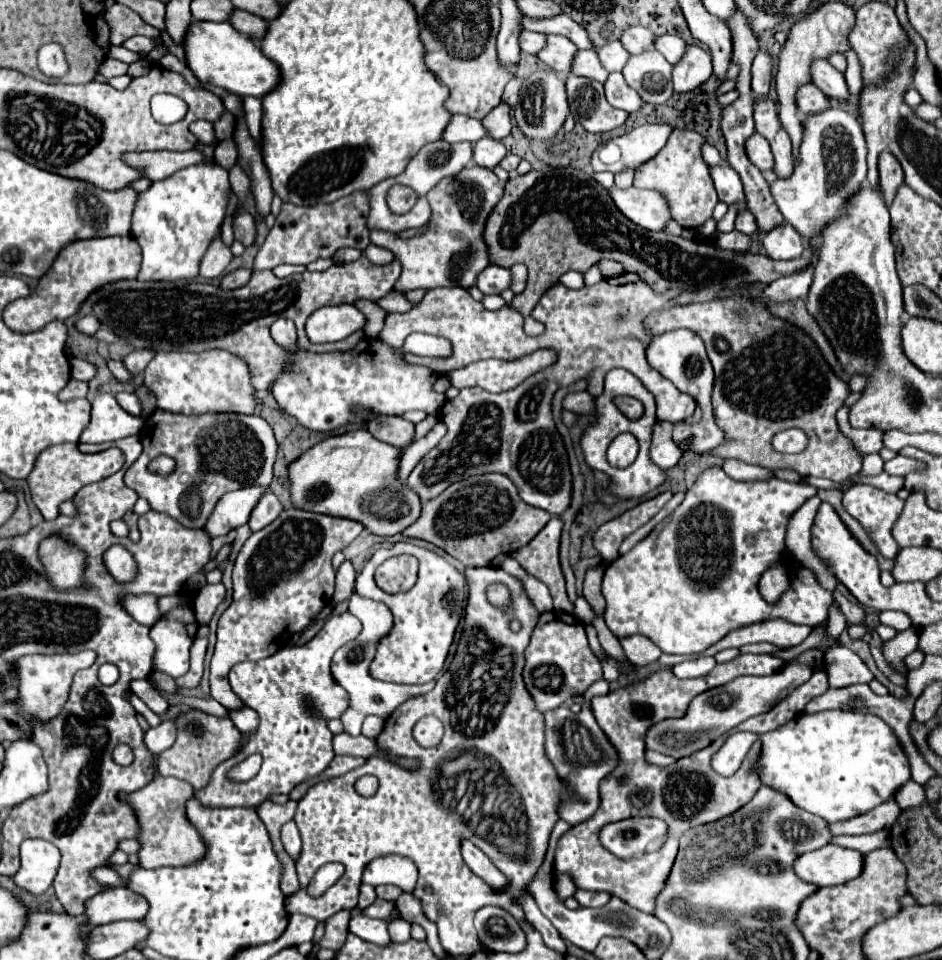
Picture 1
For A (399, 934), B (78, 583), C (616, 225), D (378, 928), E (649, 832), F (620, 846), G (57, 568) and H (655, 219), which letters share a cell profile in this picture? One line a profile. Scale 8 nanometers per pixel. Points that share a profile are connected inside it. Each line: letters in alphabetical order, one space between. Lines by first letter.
A
B G
C
D
E F
H

